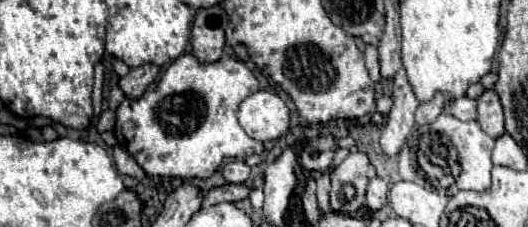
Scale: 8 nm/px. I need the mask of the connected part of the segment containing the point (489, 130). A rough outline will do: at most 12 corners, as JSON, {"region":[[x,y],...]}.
{"region":[[493,89],[477,97],[477,123],[493,139],[505,133]]}

